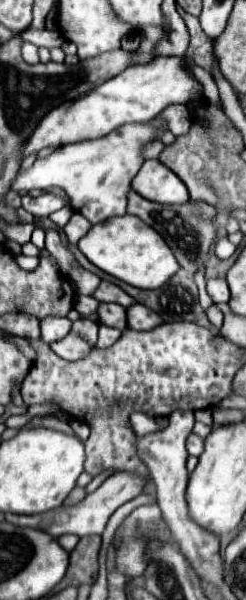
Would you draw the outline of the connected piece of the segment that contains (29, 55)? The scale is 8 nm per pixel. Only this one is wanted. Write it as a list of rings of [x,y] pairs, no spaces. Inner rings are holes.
[[[24,43],[22,45],[22,59],[30,65],[36,65],[40,59],[38,59],[38,47],[32,45],[32,43]]]

